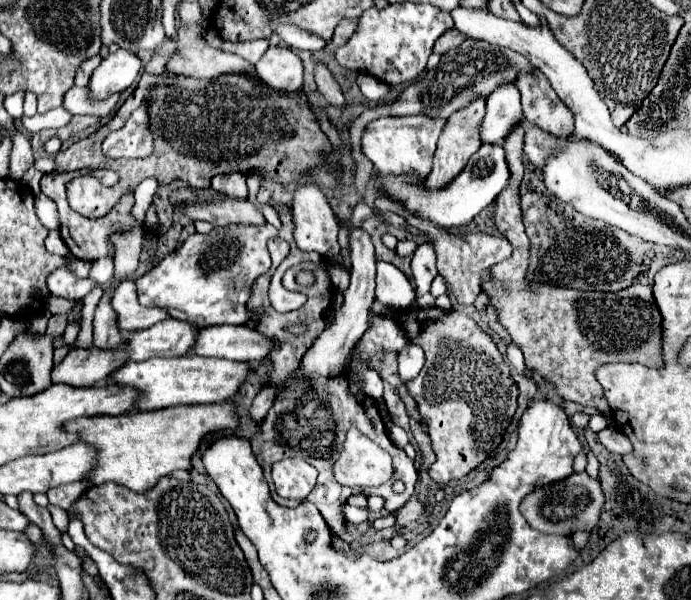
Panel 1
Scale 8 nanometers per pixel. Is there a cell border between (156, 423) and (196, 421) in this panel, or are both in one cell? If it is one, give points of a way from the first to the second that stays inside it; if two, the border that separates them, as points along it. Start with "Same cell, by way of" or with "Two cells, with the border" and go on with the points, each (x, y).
Same cell, by way of (177, 426)

